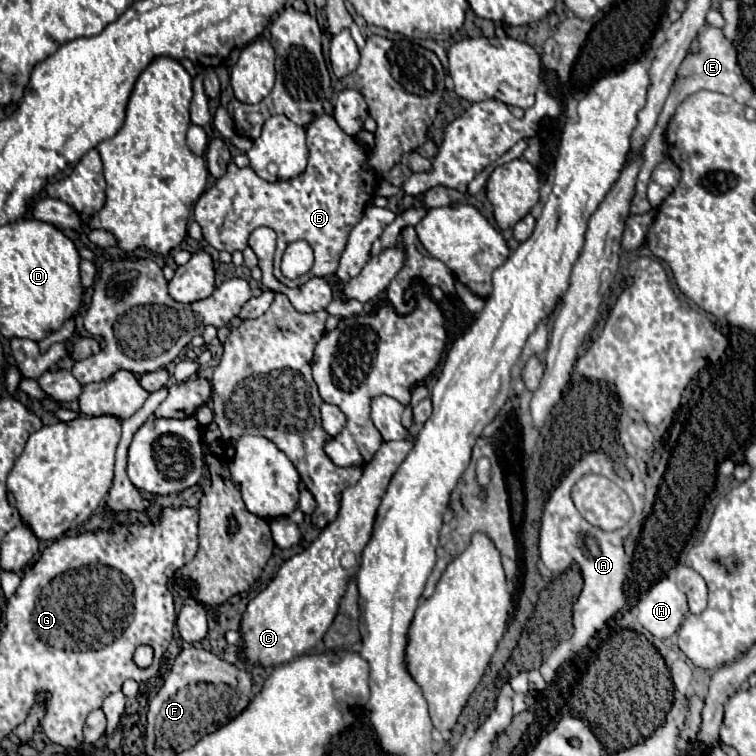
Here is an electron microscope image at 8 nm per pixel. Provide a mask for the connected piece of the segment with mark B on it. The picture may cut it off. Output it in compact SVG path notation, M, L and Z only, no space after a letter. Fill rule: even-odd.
M324 114L308 124L306 144L310 156L308 166L300 176L268 182L262 180L252 168L238 168L230 162L226 174L200 196L194 208L194 218L202 226L204 240L212 248L226 250L230 254L244 250L248 246L248 236L256 228L272 228L278 234L274 276L288 288L298 288L316 276L326 278L336 274L348 234L360 222L364 206L374 196L380 182L378 174L372 170L362 170L368 152L352 136L344 134L332 116ZM294 240L306 240L312 246L314 268L296 280L288 280L280 272L280 260L286 246Z

